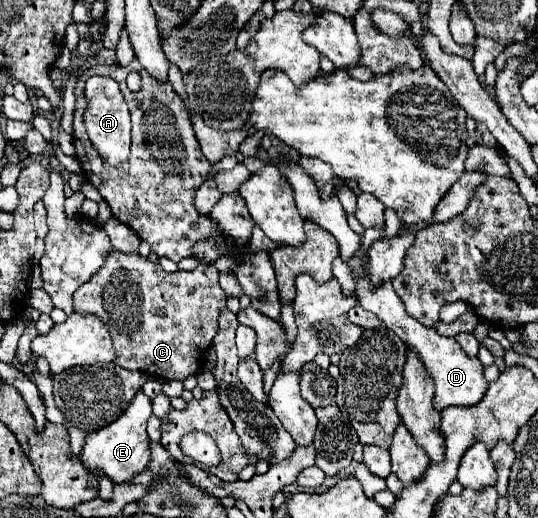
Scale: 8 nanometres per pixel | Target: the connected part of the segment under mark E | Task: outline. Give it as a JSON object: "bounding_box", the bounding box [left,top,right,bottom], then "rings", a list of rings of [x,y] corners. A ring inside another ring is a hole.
{"bounding_box":[80,391,152,485],"rings":[[[140,391],[132,399],[126,413],[120,415],[120,419],[116,419],[108,427],[94,431],[86,437],[82,453],[80,453],[80,461],[84,463],[84,467],[90,473],[94,473],[96,477],[100,477],[100,475],[108,477],[114,485],[128,483],[132,477],[140,475],[144,471],[148,459],[150,459],[150,439],[146,435],[146,421],[150,415],[152,415],[152,403]]]}

